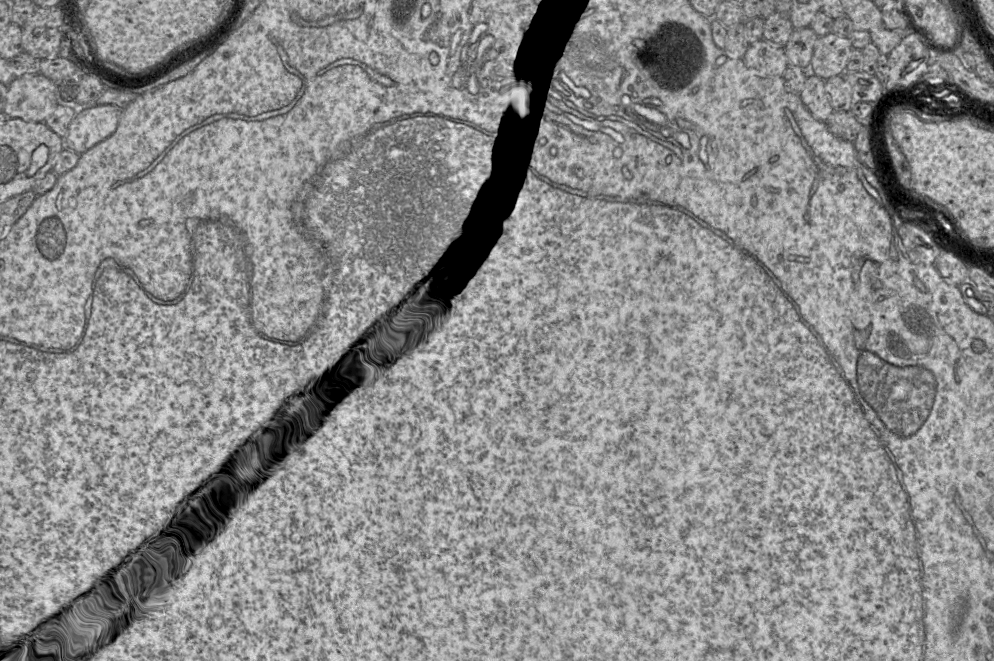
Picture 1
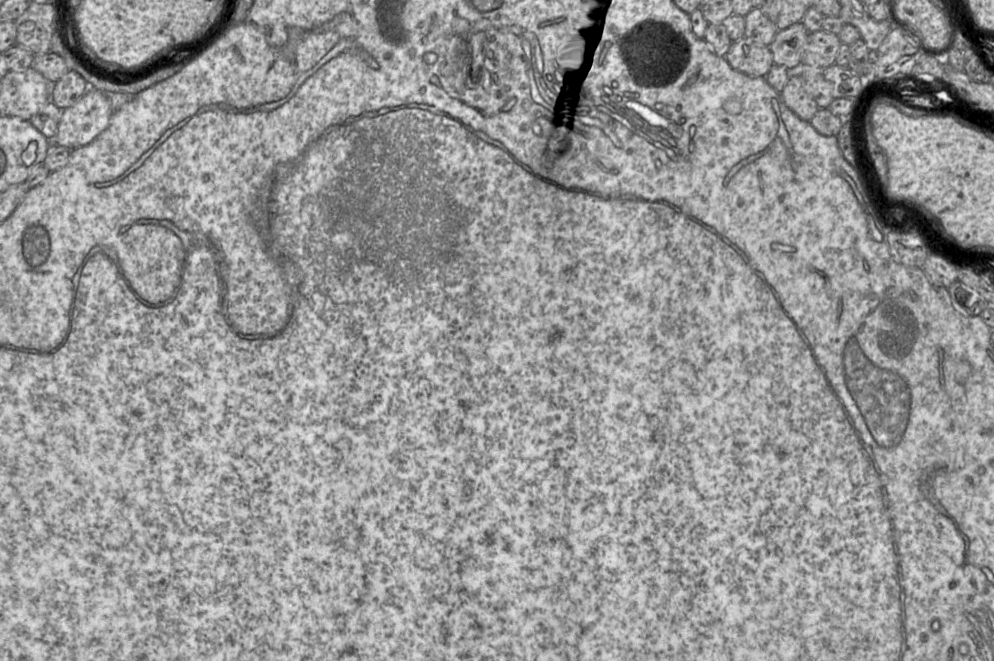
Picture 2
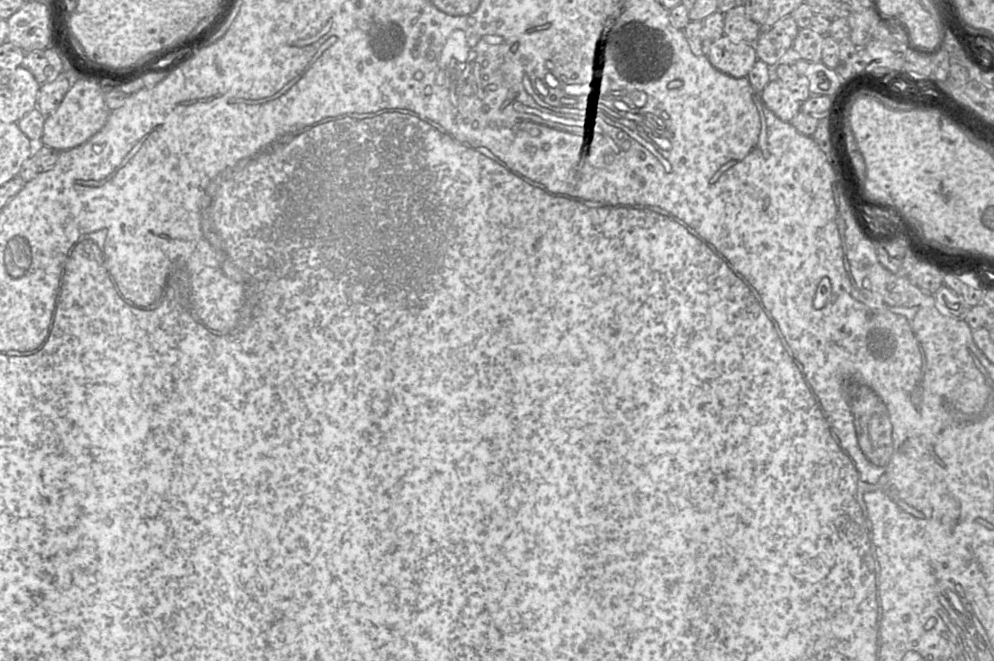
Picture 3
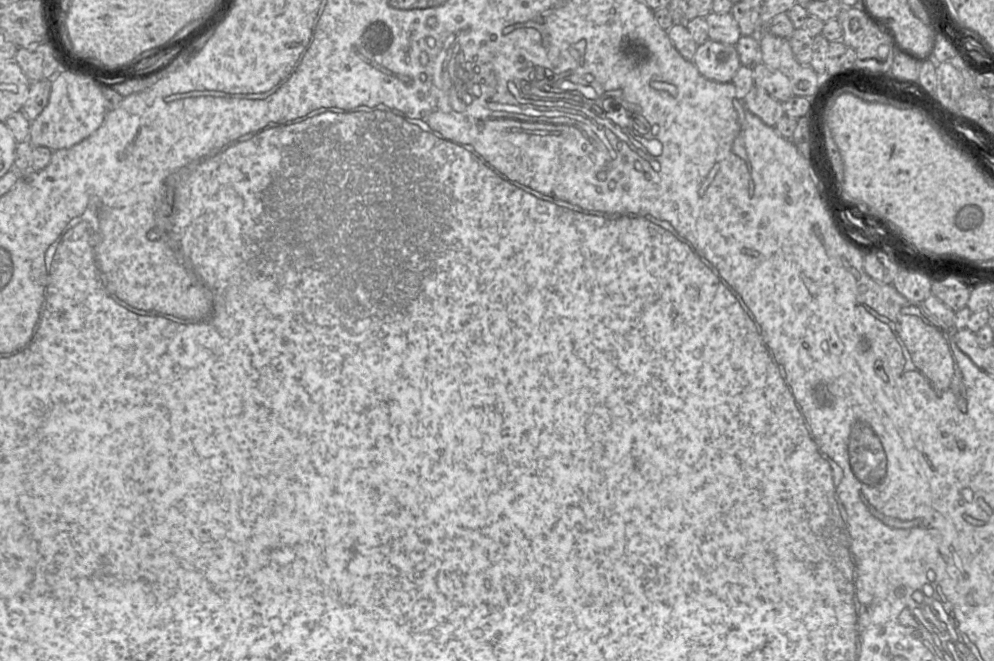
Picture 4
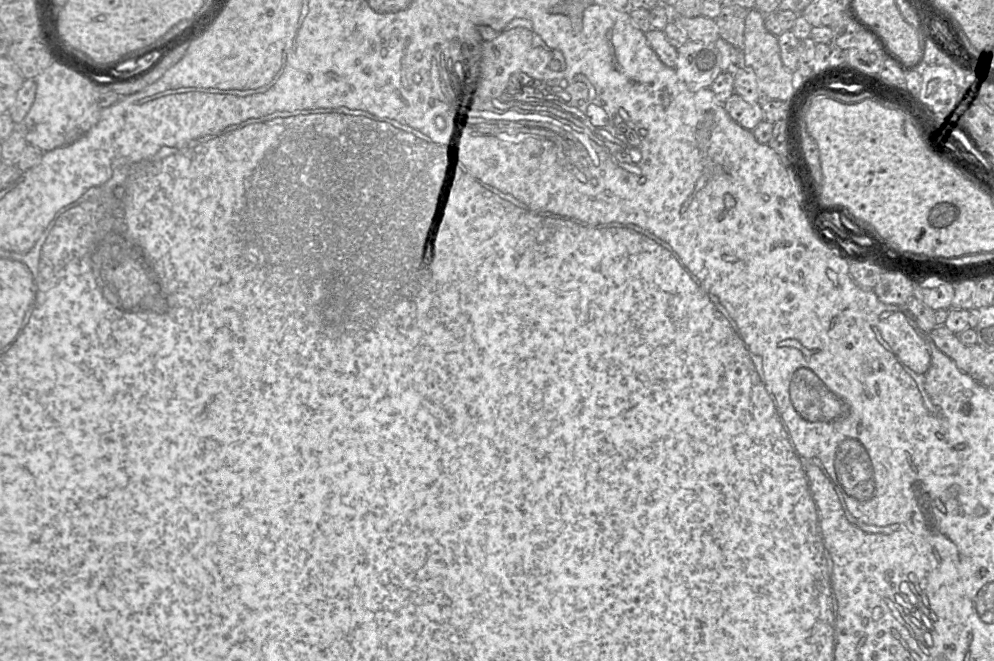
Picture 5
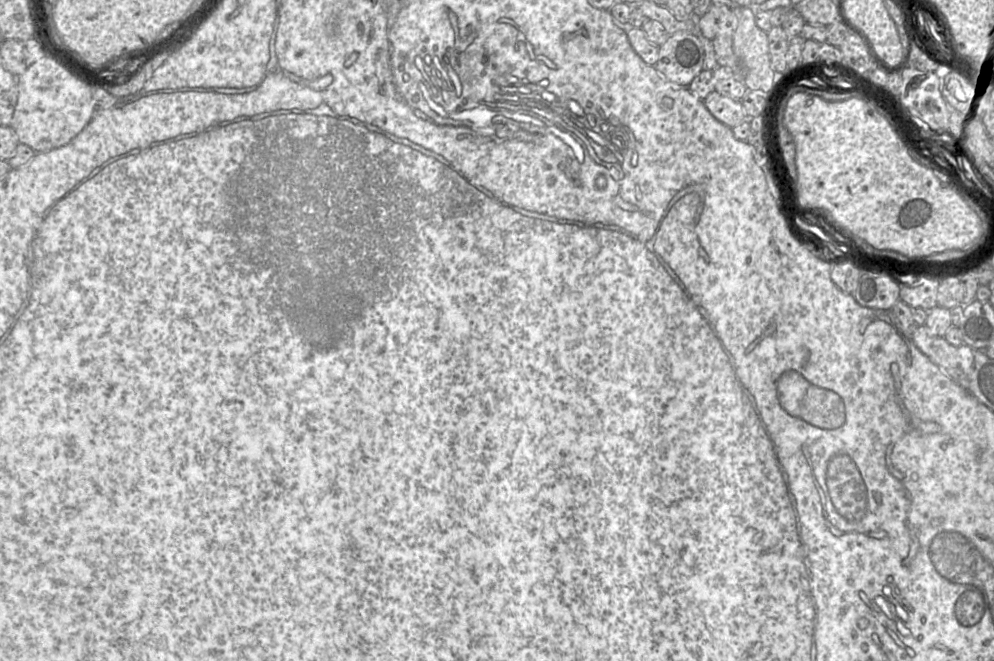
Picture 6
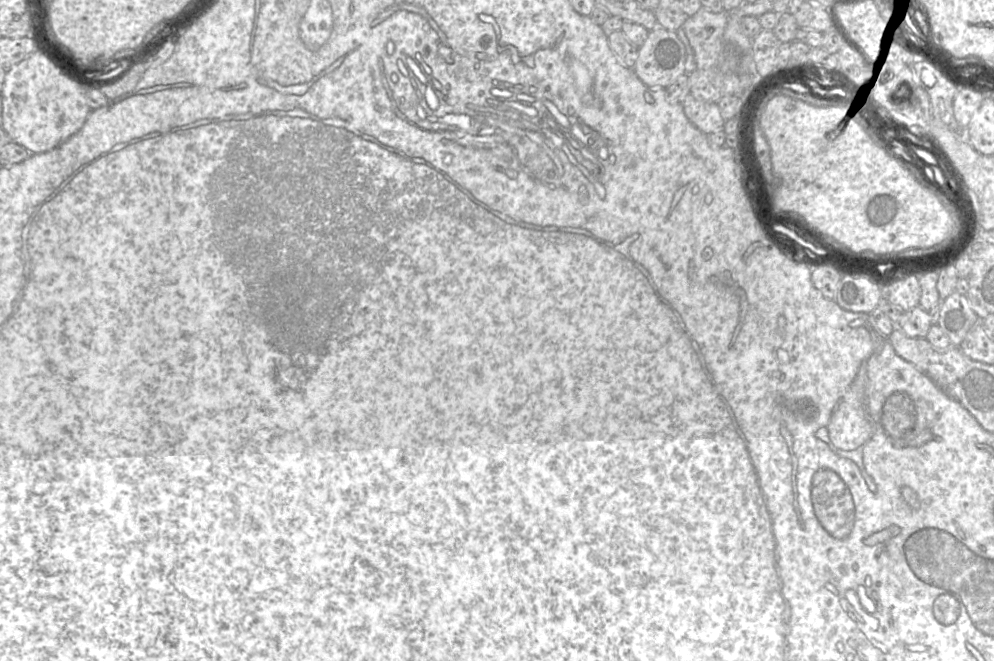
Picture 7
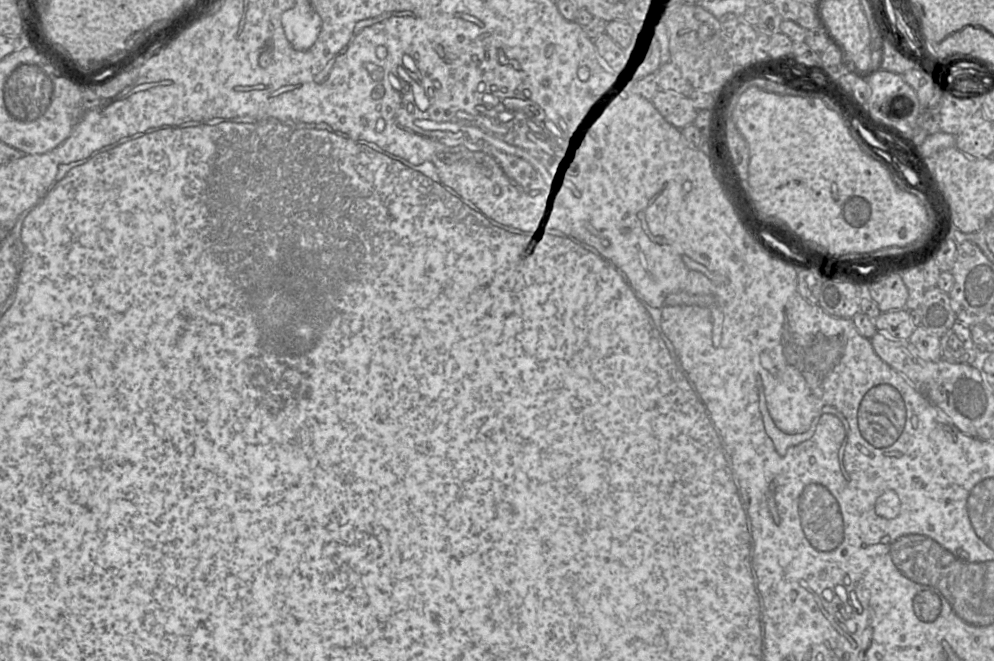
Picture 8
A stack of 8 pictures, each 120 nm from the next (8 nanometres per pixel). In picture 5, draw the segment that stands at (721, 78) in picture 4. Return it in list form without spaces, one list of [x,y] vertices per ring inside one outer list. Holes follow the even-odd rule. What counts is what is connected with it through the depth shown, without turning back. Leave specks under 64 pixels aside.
[[[688,41],[677,48],[674,68],[691,91],[709,87],[723,72],[721,57],[714,43]]]

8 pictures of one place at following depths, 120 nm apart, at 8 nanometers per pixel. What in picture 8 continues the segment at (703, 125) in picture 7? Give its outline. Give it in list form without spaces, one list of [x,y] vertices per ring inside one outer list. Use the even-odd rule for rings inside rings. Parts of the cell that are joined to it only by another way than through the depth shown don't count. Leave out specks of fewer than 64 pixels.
[[[661,91],[651,102],[663,118],[678,129],[693,124],[697,116],[691,99],[675,91]]]

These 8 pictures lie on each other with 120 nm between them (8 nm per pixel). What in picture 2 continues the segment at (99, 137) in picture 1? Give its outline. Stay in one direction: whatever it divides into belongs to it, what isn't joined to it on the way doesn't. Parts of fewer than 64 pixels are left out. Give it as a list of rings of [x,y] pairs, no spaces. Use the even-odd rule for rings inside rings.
[[[89,88],[76,104],[64,110],[54,143],[69,150],[86,146],[107,129],[112,116],[107,94]]]

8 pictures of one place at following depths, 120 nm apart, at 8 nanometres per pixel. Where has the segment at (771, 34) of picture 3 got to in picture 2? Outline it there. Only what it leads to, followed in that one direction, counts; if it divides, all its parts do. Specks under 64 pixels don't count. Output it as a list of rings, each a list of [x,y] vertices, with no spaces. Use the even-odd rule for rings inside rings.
[[[797,22],[779,30],[769,45],[774,64],[785,68],[800,65],[808,34],[809,32],[802,22]]]

